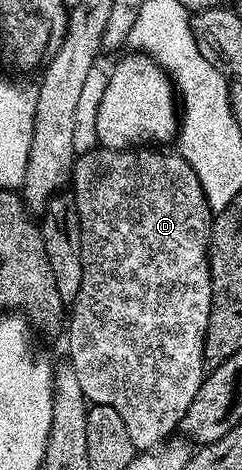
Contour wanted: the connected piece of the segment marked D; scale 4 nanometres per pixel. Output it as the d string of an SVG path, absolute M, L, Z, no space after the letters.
M96 147L88 153L76 156L70 180L70 184L75 185L75 189L73 188L75 210L81 223L81 291L77 291L77 299L70 306L69 320L65 325L68 357L66 360L73 375L77 375L77 383L81 383L81 391L88 402L113 407L113 411L121 415L125 431L129 431L129 439L133 439L136 450L139 451L152 449L160 442L168 440L178 430L182 417L193 402L198 388L201 387L205 376L203 340L207 334L211 314L211 272L207 266L207 246L213 217L208 210L203 188L193 167L189 167L184 157L163 152L167 151L156 151L151 147L118 151Z

